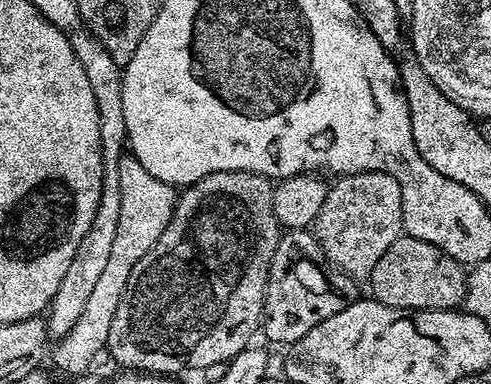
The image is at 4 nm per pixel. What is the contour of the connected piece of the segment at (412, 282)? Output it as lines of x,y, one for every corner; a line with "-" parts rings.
406,233
400,235
392,247
381,255
367,283
371,285
370,294
374,300
389,307
413,310
458,308
464,302
469,288
466,270
459,261
433,244

